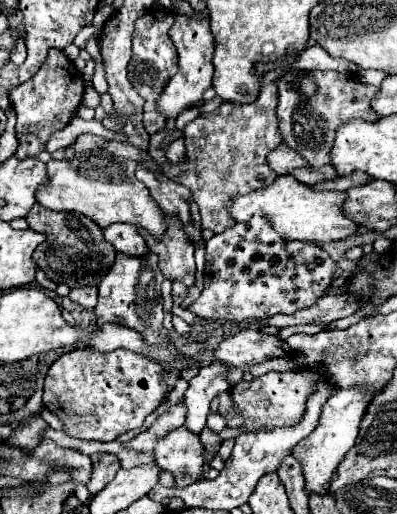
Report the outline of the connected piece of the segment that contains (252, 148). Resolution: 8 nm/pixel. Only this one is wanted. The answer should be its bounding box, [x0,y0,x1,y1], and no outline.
[106,82,282,234]

